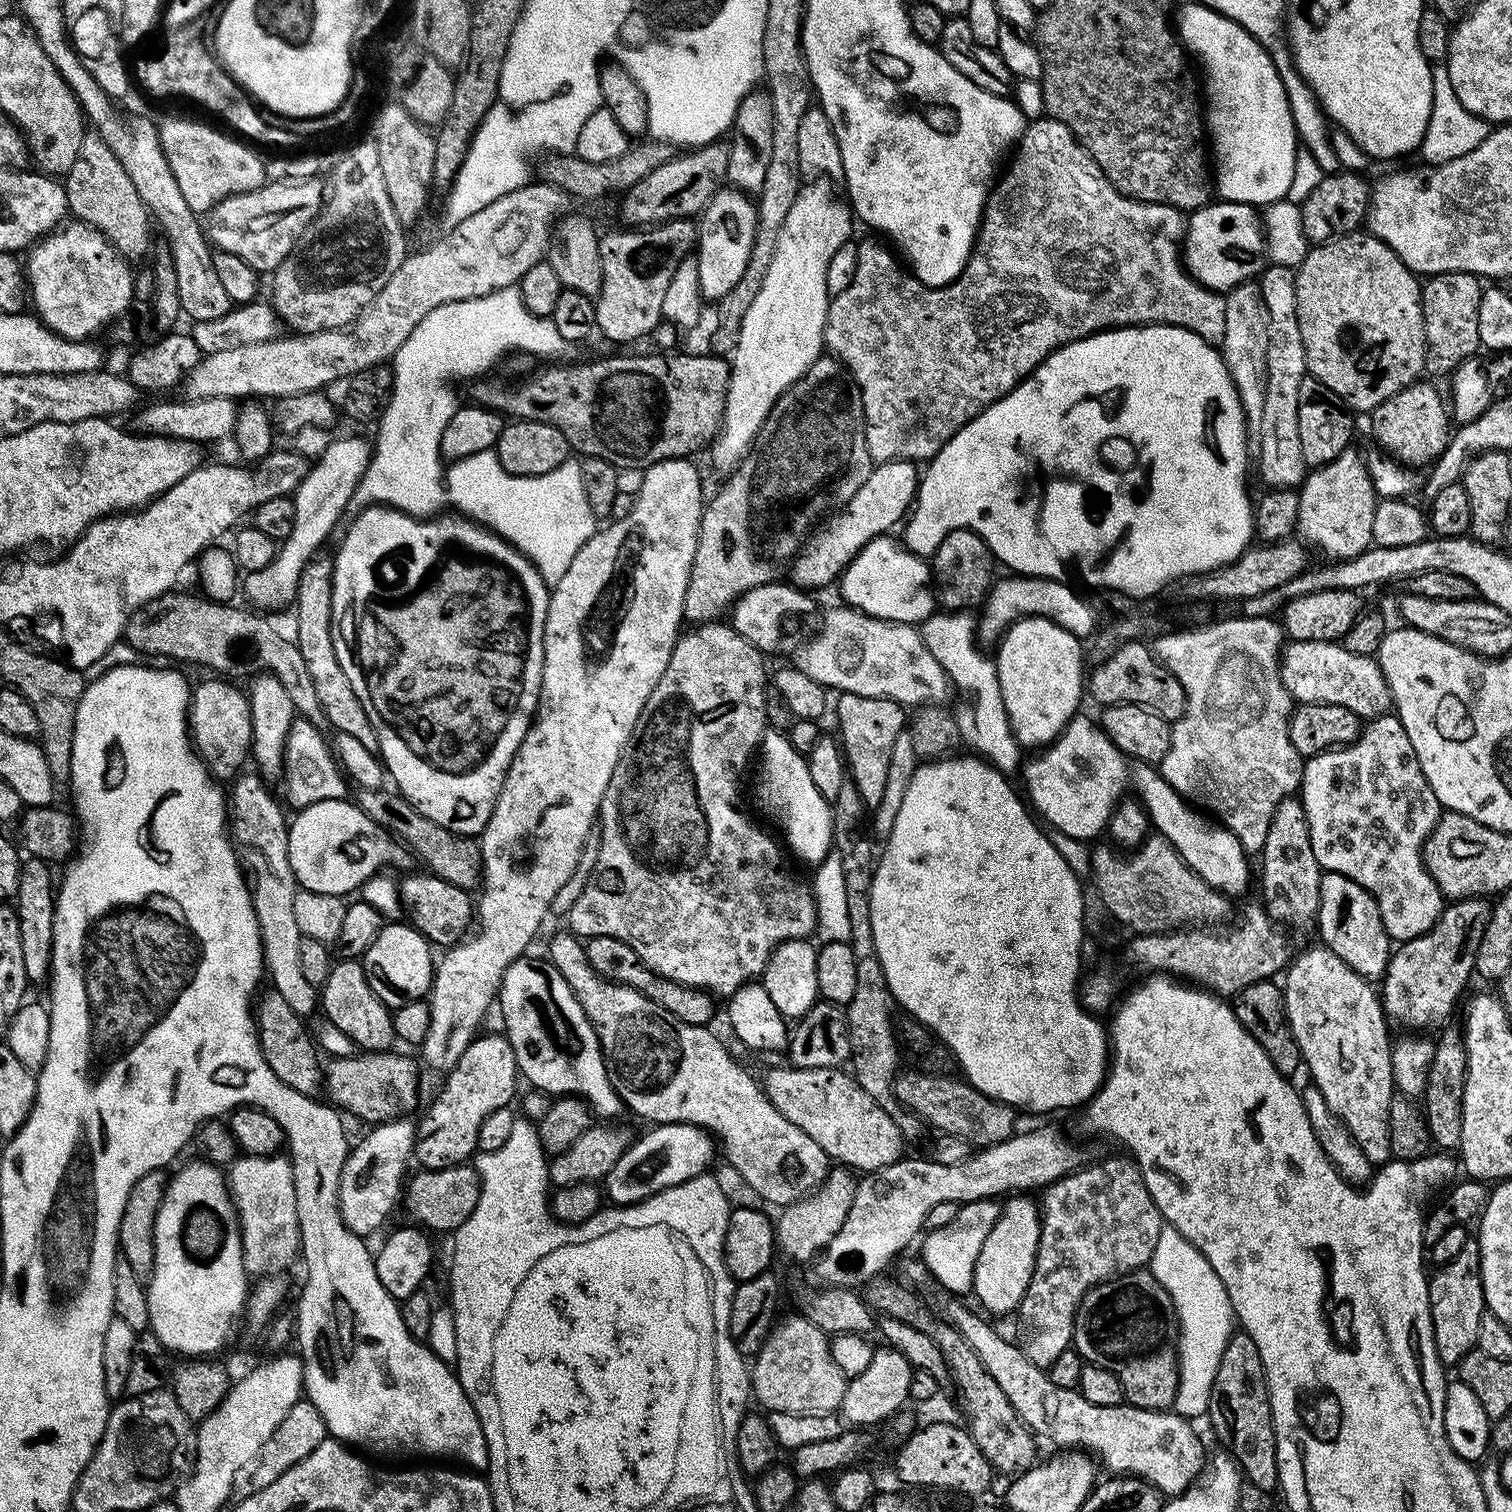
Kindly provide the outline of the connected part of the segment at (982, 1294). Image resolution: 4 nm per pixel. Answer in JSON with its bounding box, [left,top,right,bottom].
[972,1194,1042,1316]

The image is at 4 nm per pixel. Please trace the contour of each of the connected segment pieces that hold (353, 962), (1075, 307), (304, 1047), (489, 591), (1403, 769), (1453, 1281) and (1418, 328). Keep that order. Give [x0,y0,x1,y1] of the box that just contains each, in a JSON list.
[[318,958,397,1053],[828,118,1226,464],[254,990,322,1097],[332,506,550,837],[1298,714,1446,941],[1428,1238,1486,1366],[1291,234,1425,414]]

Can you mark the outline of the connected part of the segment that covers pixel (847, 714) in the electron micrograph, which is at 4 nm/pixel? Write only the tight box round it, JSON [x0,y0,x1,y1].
[835,692,905,805]

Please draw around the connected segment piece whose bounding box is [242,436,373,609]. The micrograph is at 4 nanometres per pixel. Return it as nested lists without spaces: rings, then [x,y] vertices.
[[[348,436],[345,440],[336,440],[314,463],[309,467],[308,473],[302,478],[302,482],[296,488],[292,501],[294,502],[294,530],[290,530],[290,534],[277,547],[276,556],[272,563],[266,565],[260,572],[250,572],[243,577],[242,592],[248,595],[247,603],[260,608],[284,608],[293,603],[296,599],[296,591],[298,590],[298,582],[302,570],[306,567],[312,557],[321,551],[320,548],[324,544],[324,539],[331,534],[336,526],[336,522],[340,518],[340,514],[349,509],[352,495],[358,486],[358,482],[362,478],[362,474],[366,470],[366,466],[372,461],[373,445],[368,444],[360,436]]]

